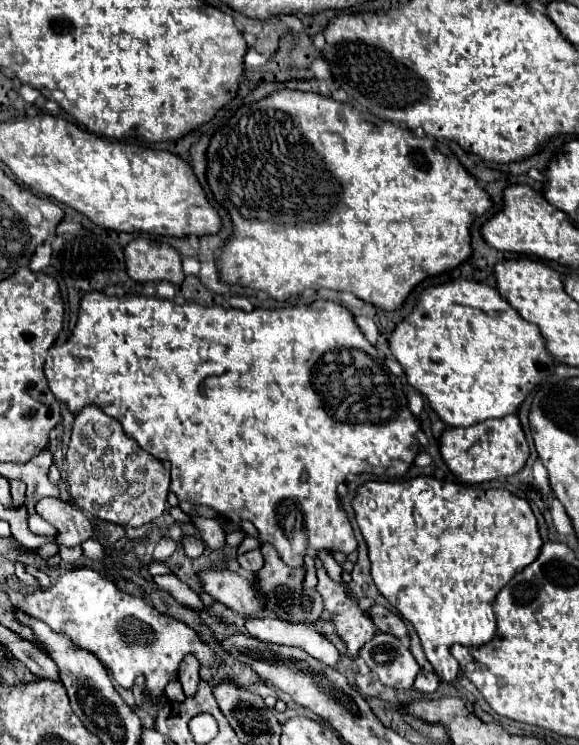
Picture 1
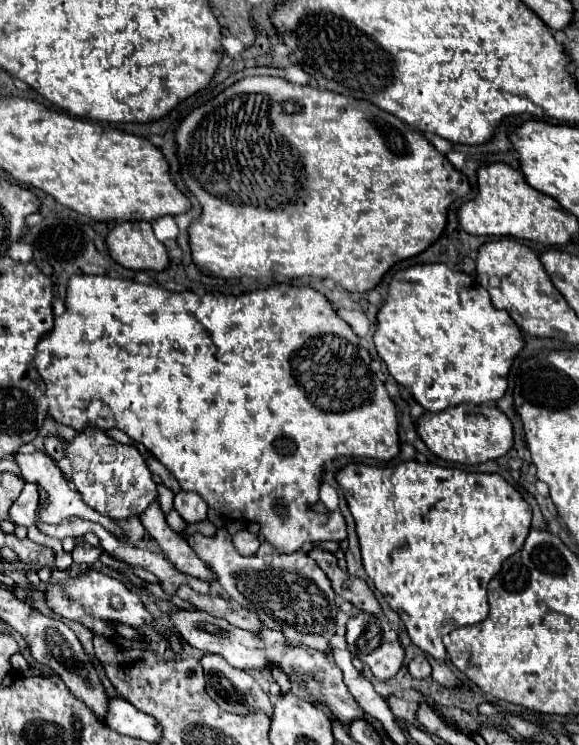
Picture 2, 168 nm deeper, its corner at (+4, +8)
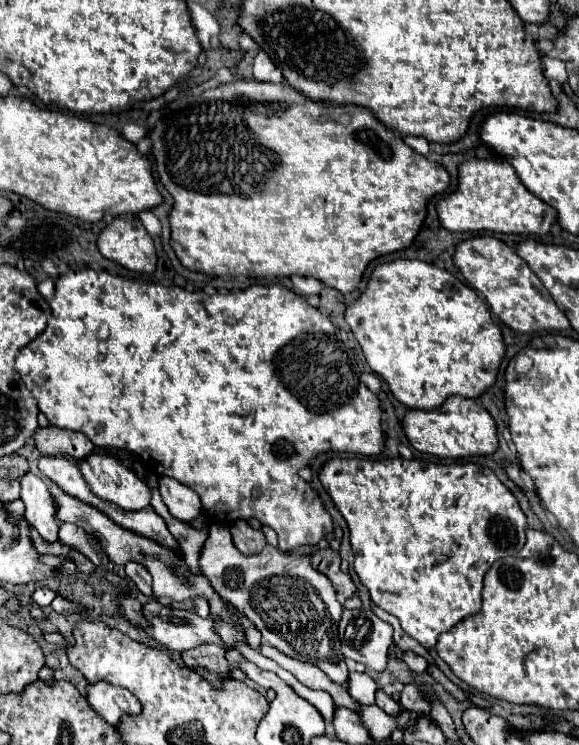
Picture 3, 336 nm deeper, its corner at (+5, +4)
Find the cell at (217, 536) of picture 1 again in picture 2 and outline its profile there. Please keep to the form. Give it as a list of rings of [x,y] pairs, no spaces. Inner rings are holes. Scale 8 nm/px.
[[[180,491],[174,497],[174,509],[180,513],[180,517],[186,523],[198,523],[198,521],[204,521],[206,519],[208,505],[204,503],[204,499],[198,493]]]

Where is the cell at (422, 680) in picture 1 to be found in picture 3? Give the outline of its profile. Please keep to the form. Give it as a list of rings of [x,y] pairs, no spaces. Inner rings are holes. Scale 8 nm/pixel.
[[[407,651],[407,653],[405,653],[403,661],[407,663],[407,667],[409,667],[413,673],[425,673],[425,671],[427,671],[427,661],[425,661],[423,657],[419,657],[419,655],[415,655],[415,653],[411,653],[411,651]]]

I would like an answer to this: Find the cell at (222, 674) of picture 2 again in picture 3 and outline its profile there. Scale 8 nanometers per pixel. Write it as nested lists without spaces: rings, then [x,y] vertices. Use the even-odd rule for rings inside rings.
[[[201,645],[197,649],[185,651],[181,657],[187,667],[195,669],[215,689],[223,689],[223,681],[231,677],[231,665],[225,659],[225,651],[217,645]]]

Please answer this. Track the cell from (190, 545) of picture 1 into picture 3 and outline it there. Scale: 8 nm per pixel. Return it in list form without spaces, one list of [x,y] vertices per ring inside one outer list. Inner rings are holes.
[[[213,523],[201,547],[199,565],[211,587],[253,621],[265,643],[287,657],[319,667],[335,683],[347,683],[349,671],[339,653],[337,631],[343,607],[335,597],[331,581],[311,567],[307,555],[287,555],[271,545],[265,545],[257,555],[243,555],[233,545],[229,527]]]

